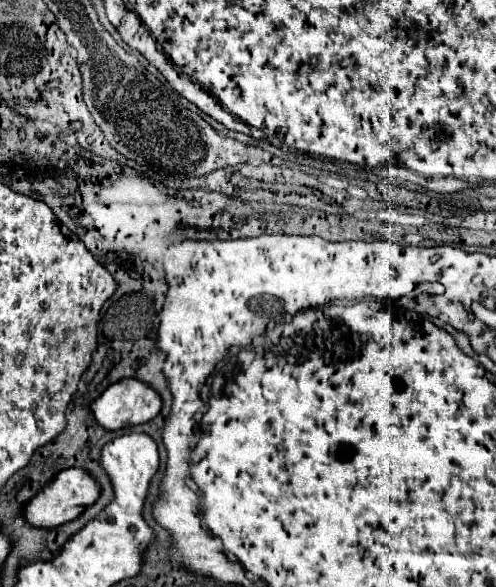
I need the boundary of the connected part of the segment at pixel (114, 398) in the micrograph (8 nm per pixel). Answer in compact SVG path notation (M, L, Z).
M124 379L110 385L92 405L96 421L110 431L148 423L160 415L160 409L162 397L158 391L138 379Z

